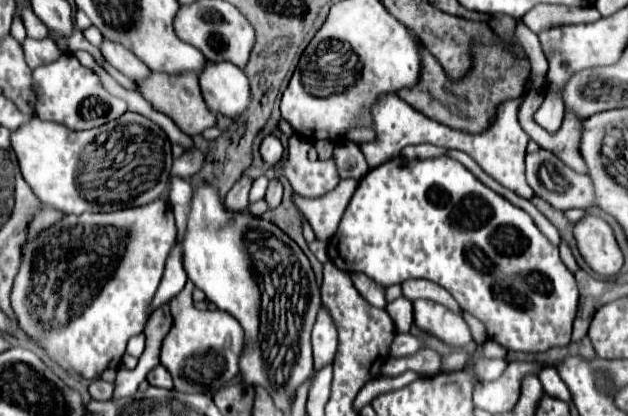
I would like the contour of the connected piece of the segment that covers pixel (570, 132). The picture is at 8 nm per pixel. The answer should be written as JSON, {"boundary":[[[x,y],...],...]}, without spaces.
{"boundary":[[[565,114],[563,126],[559,134],[547,134],[543,128],[523,128],[531,140],[535,140],[541,148],[553,152],[559,160],[563,160],[569,168],[587,174],[587,166],[583,158],[579,158],[579,126],[581,120],[575,114]]]}

